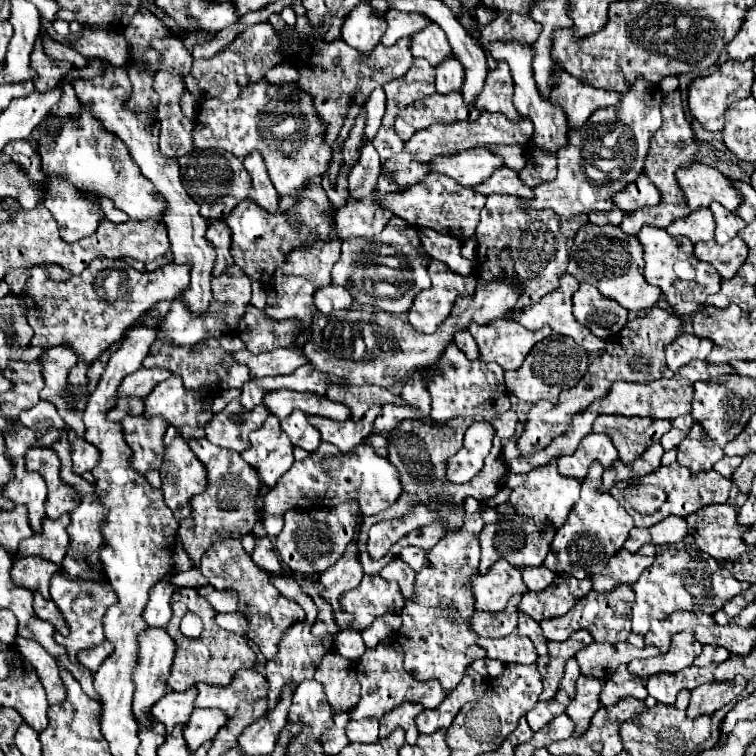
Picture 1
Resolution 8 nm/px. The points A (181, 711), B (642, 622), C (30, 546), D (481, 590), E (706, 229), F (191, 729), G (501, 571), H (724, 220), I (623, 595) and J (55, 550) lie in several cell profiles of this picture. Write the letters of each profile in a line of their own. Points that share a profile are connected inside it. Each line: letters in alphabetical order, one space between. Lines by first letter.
A
B
C J
D G
E
F
H
I

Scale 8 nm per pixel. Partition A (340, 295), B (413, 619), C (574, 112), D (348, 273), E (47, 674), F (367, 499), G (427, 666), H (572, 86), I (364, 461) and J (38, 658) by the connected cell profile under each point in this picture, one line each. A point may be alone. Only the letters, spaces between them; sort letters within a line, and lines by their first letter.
A
B G
C H
D
E J
F I

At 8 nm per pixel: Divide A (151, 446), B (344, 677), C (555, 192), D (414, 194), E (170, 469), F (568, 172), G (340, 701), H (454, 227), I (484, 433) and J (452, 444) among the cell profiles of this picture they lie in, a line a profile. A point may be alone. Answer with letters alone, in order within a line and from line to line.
A
B G
C F
D H
E
I
J

